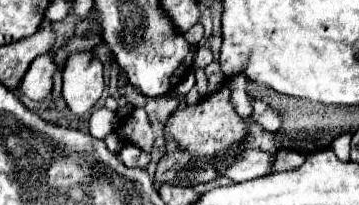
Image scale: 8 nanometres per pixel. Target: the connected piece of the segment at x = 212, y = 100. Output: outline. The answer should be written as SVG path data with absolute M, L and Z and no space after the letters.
M222 85L216 93L204 97L200 103L180 107L168 119L164 129L168 139L168 153L160 159L156 167L156 189L166 183L176 187L194 187L218 177L218 171L214 171L216 159L224 153L232 153L242 143L248 127L248 121L234 113L228 89L230 87Z

